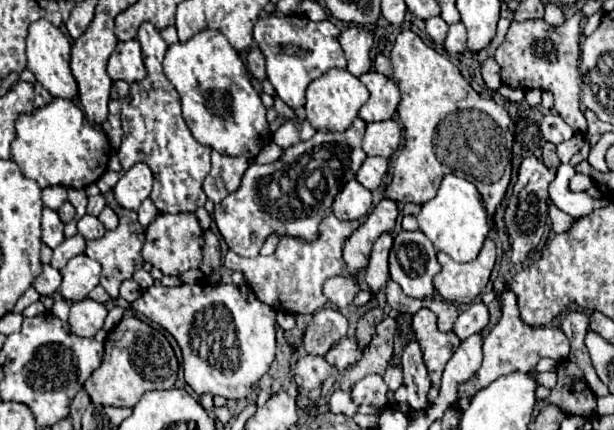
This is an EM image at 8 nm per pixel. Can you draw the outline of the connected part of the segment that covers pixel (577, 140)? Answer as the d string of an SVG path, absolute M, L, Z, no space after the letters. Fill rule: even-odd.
M574 134L568 142L558 144L558 158L572 158L580 148L584 146L584 136L582 134Z

